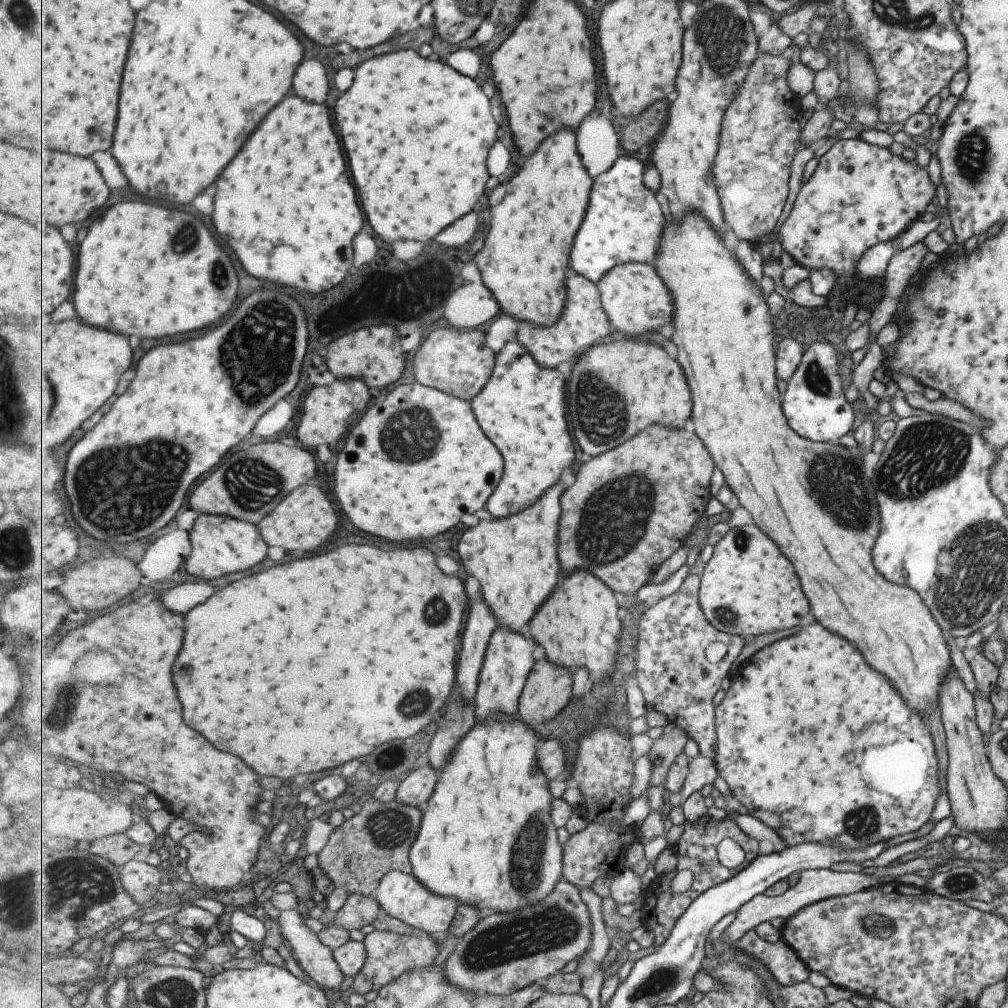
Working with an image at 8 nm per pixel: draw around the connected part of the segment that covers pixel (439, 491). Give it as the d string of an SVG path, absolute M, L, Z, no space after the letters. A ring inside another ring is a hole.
M415 381L395 387L383 402L368 408L335 465L335 494L357 528L391 542L427 540L455 528L461 518L486 508L502 482L506 463L499 447L483 432L473 404Z

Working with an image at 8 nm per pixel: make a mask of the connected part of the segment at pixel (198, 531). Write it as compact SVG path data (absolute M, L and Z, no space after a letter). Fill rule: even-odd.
M202 514L190 532L193 552L187 559L185 570L198 579L215 580L231 572L245 572L255 568L267 558L266 540L257 525L241 519Z

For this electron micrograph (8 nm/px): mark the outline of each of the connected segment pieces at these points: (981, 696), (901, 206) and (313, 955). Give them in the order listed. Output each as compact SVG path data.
M981 653L973 654L973 658L969 660L975 688L972 692L974 700L975 722L978 729L985 734L989 732L991 726L991 718L994 716L992 704L989 700L991 690L997 687L998 668L992 662L987 660Z
M837 139L829 150L818 158L813 173L805 184L800 186L793 208L779 230L779 241L783 245L785 252L787 252L795 262L802 267L808 268L809 270L830 270L833 274L836 274L835 280L833 281L827 296L824 297L825 303L828 302L828 298L837 294L837 296L840 296L841 302L843 302L845 306L846 304L856 304L858 305L858 310L860 312L859 316L865 316L866 314L869 314L869 308L867 308L867 306L871 305L874 300L875 278L867 280L858 279L858 276L856 275L858 260L869 247L898 237L915 219L919 220L918 218L925 212L925 206L929 204L929 202L935 201L934 194L935 189L933 183L929 180L926 168L919 167L919 165L915 163L915 159L913 161L905 160L901 155L892 154L887 148L870 145L860 139Z
M296 909L281 910L275 917L278 920L284 942L290 946L293 956L309 980L324 990L335 991L336 994L343 986L346 974L334 959L334 950L325 946L320 941L320 937L308 929L308 926L303 922L303 916Z

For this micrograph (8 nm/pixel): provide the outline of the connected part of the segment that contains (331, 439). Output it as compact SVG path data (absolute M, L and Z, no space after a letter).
M332 379L333 383L328 386L313 386L310 388L305 396L305 402L302 409L301 420L297 427L297 440L304 444L305 447L311 448L312 451L315 451L315 448L319 448L321 444L326 444L327 446L334 446L337 444L349 430L349 426L359 420L359 416L365 412L365 408L369 406L371 402L371 392L369 392L369 387L361 382L359 379Z

